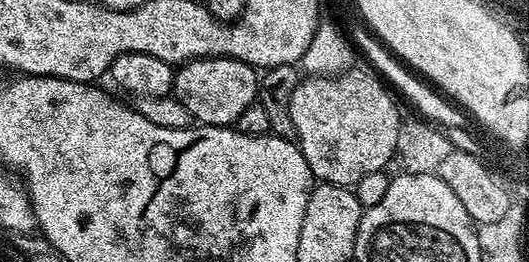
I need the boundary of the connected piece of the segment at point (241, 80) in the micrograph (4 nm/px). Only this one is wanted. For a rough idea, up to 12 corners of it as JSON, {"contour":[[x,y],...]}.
{"contour":[[187,60],[172,95],[201,126],[233,126],[259,96],[252,64]]}

